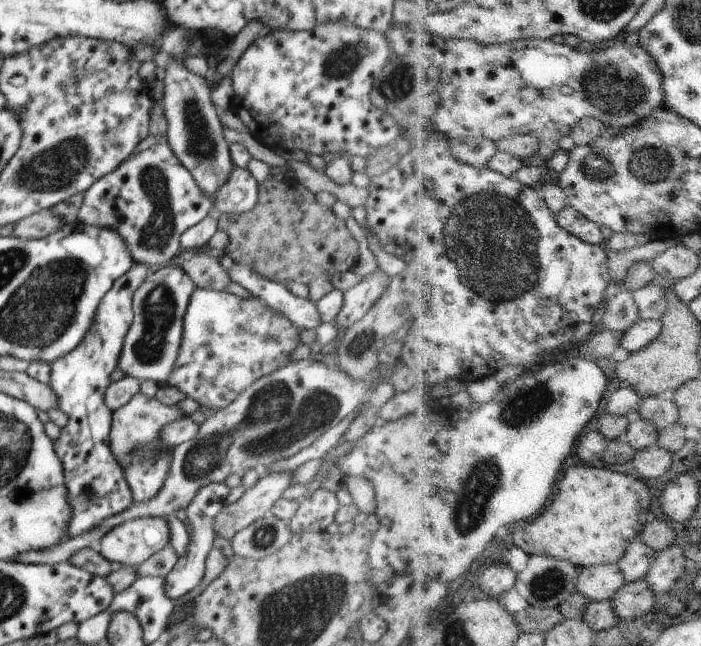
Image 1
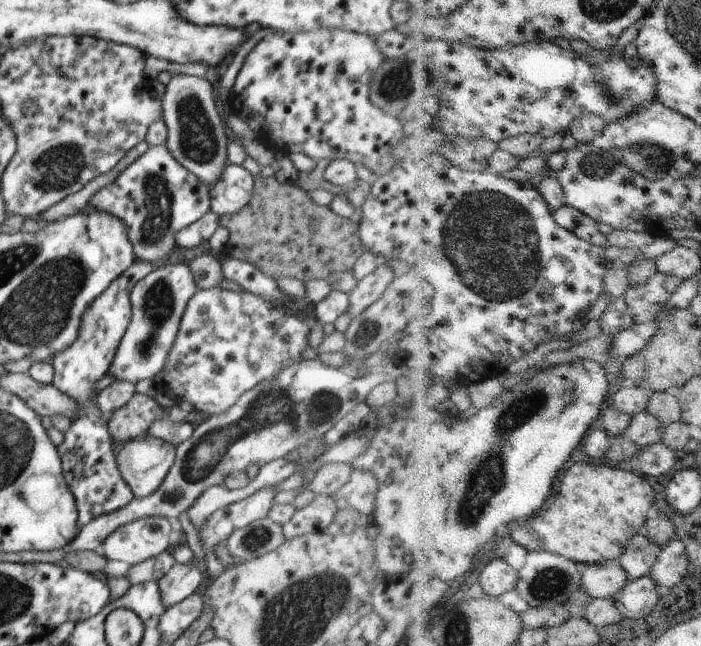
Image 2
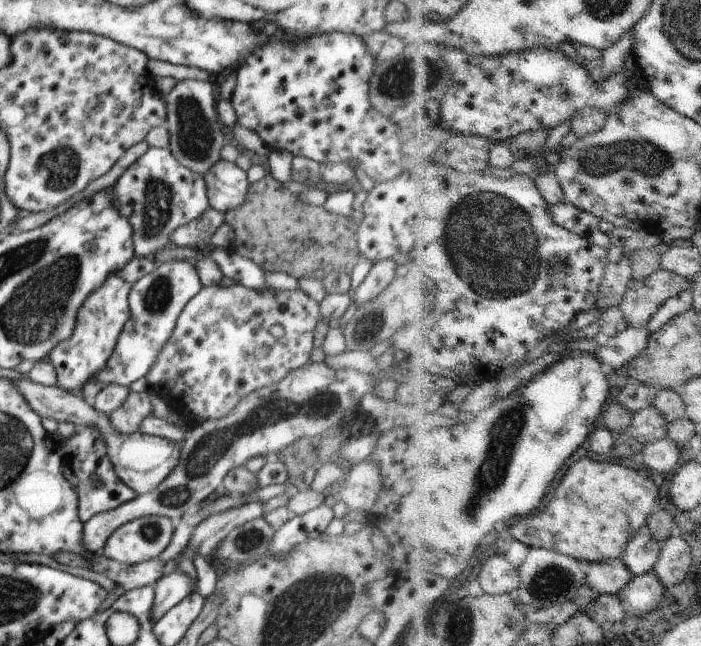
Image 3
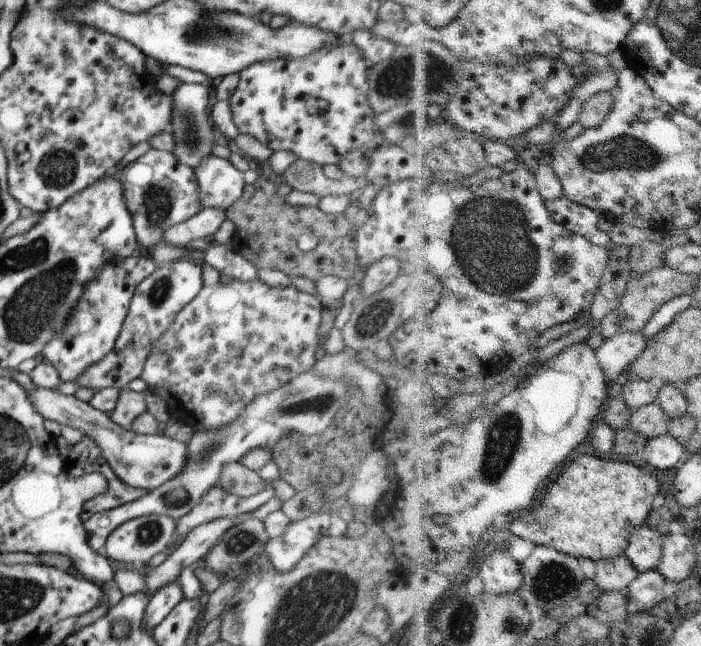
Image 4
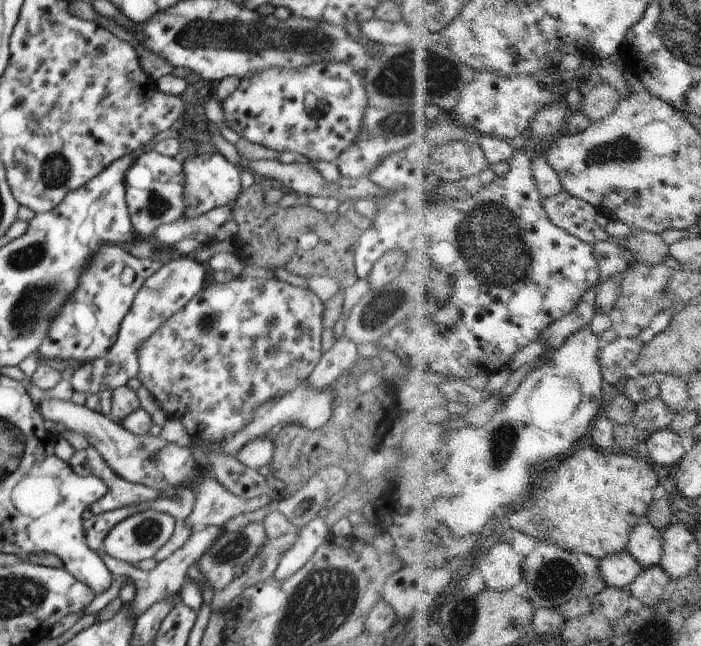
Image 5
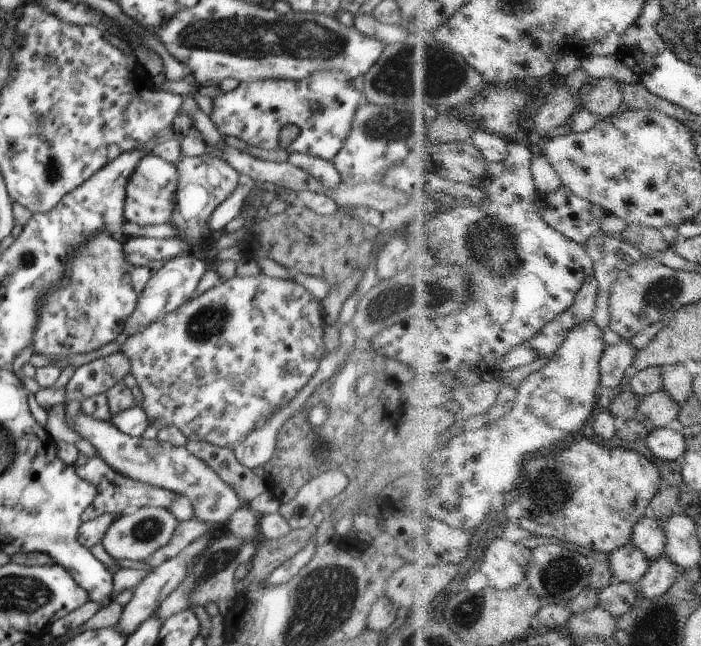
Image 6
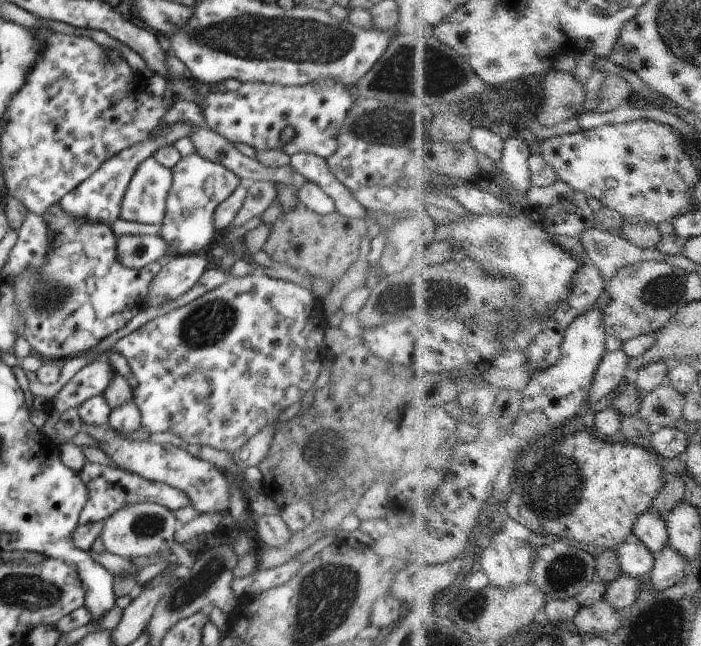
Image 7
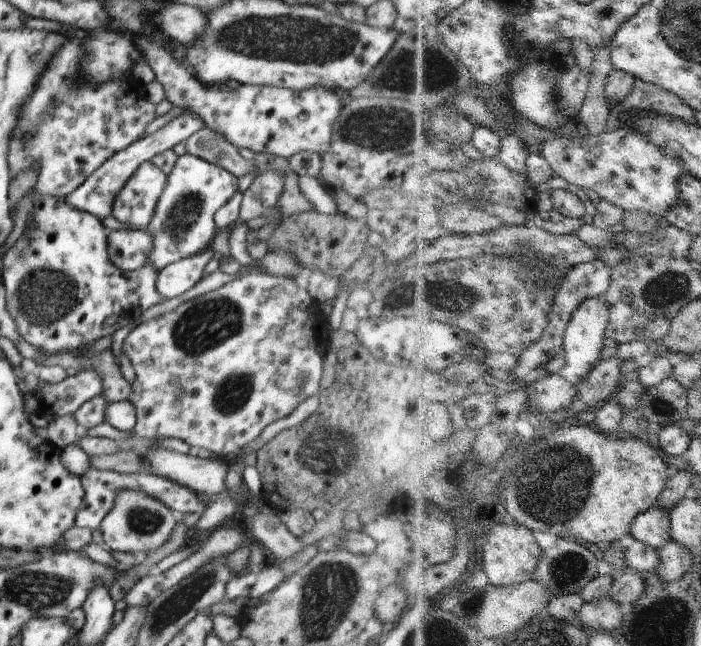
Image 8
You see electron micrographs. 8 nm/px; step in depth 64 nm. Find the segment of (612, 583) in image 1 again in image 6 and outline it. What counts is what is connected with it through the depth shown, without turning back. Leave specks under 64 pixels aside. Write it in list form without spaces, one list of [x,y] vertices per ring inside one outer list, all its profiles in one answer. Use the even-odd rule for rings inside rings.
[[[634,540],[612,554],[611,563],[615,572],[614,583],[633,582],[639,584],[652,566],[651,558]]]

